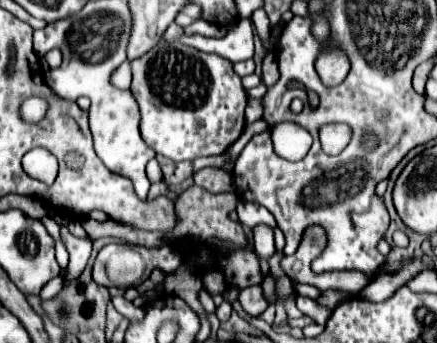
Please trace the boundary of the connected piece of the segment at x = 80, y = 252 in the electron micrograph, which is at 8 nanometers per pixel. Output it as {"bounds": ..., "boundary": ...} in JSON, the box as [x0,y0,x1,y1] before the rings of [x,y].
{"bounds":[51,210,93,282],"boundary":[[[51,210],[51,216],[61,224],[61,236],[63,236],[63,242],[71,254],[71,260],[69,260],[69,266],[65,268],[65,282],[69,282],[71,278],[75,278],[75,274],[81,274],[81,270],[85,268],[89,256],[91,256],[91,246],[93,246],[93,240],[87,236],[87,238],[75,238],[67,232],[67,216],[65,214],[55,214],[55,210]]]}

